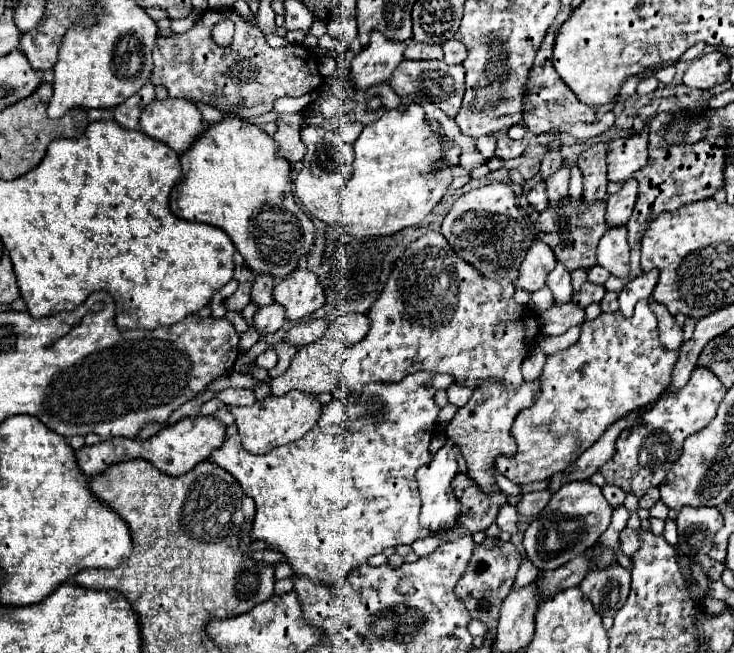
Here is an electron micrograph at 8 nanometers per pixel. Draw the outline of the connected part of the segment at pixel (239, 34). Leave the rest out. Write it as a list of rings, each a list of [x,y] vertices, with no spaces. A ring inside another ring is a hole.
[[[205,10],[201,20],[185,34],[157,38],[153,48],[151,82],[155,86],[167,86],[169,96],[201,100],[221,112],[231,110],[241,118],[257,118],[271,112],[275,100],[281,96],[299,98],[319,88],[323,76],[319,74],[317,64],[317,56],[303,46],[293,44],[293,48],[271,48],[263,32],[243,22],[243,18],[233,10]],[[225,18],[235,22],[235,36],[229,46],[219,46],[215,44],[211,30]]]

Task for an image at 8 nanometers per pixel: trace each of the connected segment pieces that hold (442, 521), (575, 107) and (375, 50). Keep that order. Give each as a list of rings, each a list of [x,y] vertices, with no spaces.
[[[447,442],[441,450],[435,452],[435,456],[431,458],[429,464],[421,466],[415,474],[417,484],[419,484],[419,492],[421,492],[421,514],[419,514],[419,522],[431,530],[431,534],[439,534],[439,532],[447,532],[451,528],[457,526],[457,514],[459,514],[459,502],[457,498],[453,498],[451,492],[451,482],[457,474],[457,456],[459,456],[459,448],[453,442]]]
[[[547,34],[541,50],[535,56],[535,64],[533,70],[529,74],[529,82],[527,82],[527,90],[525,90],[525,102],[523,102],[523,126],[527,130],[531,130],[533,134],[545,134],[549,130],[559,128],[561,124],[573,124],[573,122],[595,122],[595,108],[593,106],[585,106],[577,100],[577,96],[563,84],[563,80],[557,76],[557,72],[553,70],[551,64],[551,56],[553,56],[553,42],[555,42],[555,34]]]
[[[379,30],[371,32],[369,44],[353,58],[351,78],[359,90],[391,78],[397,64],[403,60],[403,50],[411,40],[389,40]]]

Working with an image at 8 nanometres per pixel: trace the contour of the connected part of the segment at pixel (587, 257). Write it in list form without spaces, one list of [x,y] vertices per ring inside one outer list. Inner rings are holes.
[[[563,198],[559,204],[549,204],[539,220],[535,222],[535,230],[537,230],[537,238],[541,242],[545,242],[547,246],[551,246],[551,250],[555,252],[557,260],[569,270],[577,270],[577,268],[591,268],[597,264],[595,258],[595,248],[597,242],[601,240],[601,236],[607,232],[607,220],[605,220],[605,202],[593,202],[593,206],[585,204],[583,198],[579,202],[571,202],[571,198]]]

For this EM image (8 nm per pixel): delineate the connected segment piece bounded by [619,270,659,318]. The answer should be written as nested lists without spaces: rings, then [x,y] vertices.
[[[651,270],[651,272],[643,272],[641,276],[637,276],[635,280],[631,280],[621,292],[619,292],[619,310],[623,312],[623,316],[631,316],[633,314],[633,306],[639,300],[647,300],[657,284],[659,278],[659,270]]]

